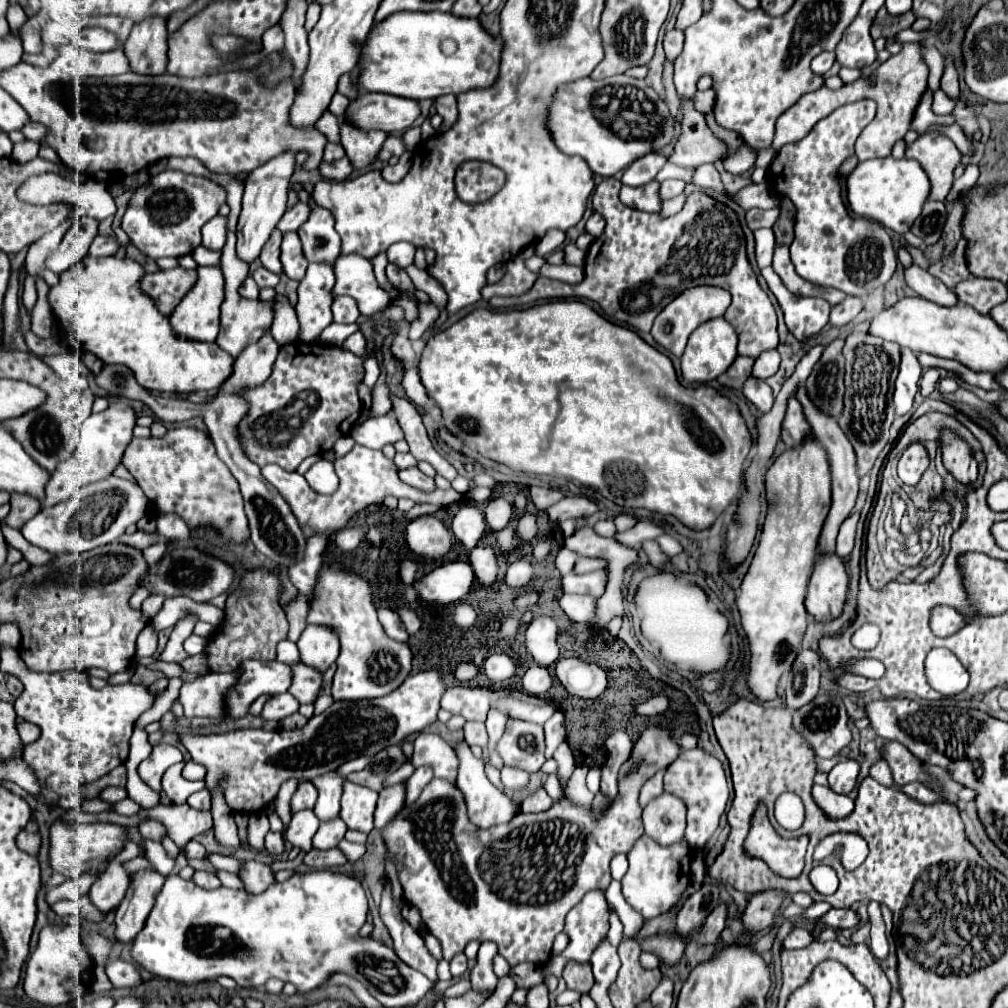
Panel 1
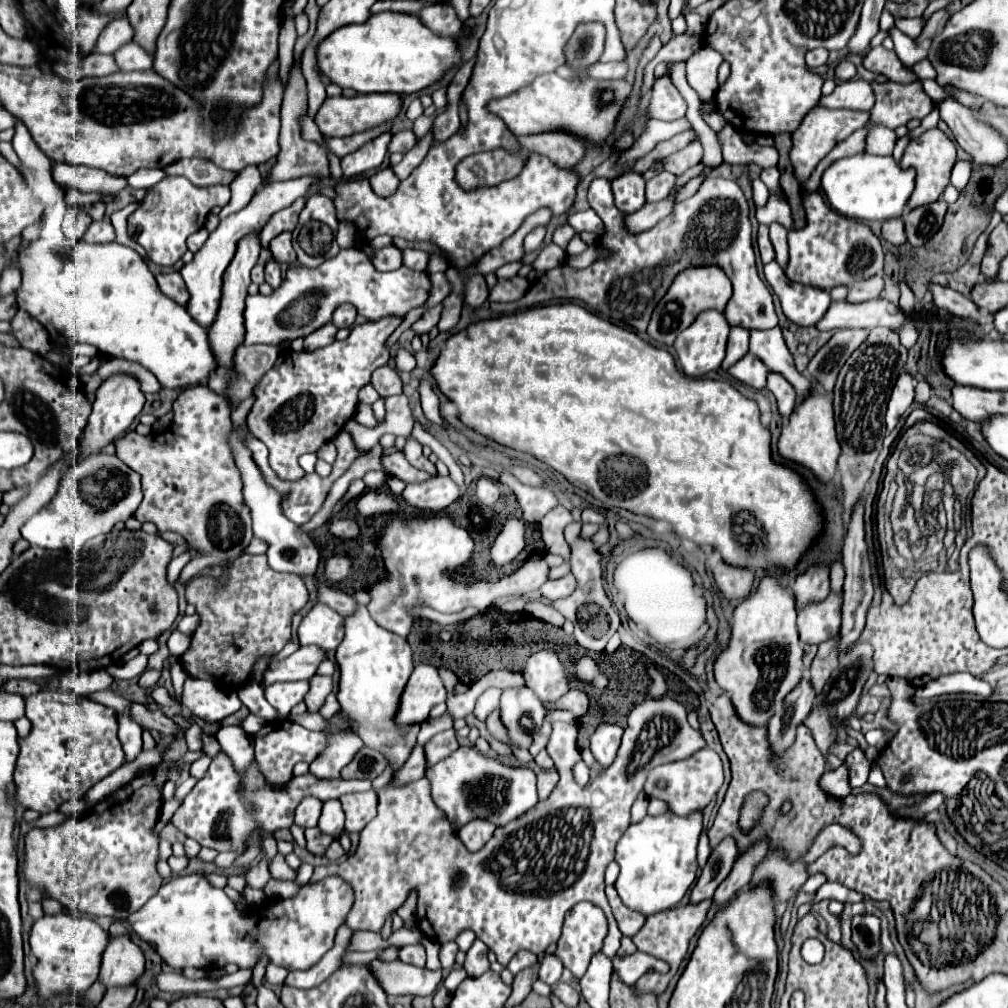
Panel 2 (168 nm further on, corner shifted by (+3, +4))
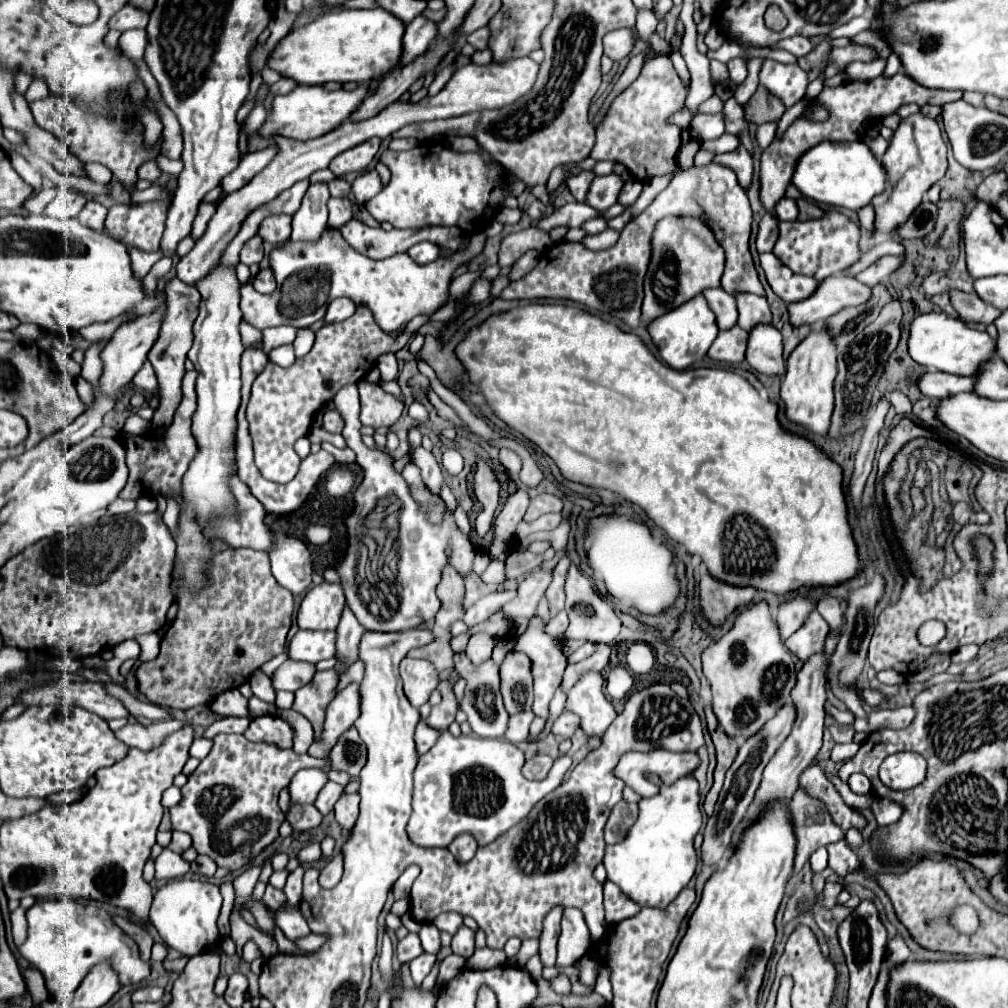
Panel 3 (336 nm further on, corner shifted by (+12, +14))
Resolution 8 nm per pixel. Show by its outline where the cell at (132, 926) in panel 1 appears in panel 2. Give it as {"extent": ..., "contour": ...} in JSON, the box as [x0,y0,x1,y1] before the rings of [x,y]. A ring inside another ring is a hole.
{"extent":[99,936,145,988],"contour":[[[111,936],[111,944],[103,954],[99,982],[105,988],[125,988],[137,984],[145,970],[145,956],[129,936]]]}

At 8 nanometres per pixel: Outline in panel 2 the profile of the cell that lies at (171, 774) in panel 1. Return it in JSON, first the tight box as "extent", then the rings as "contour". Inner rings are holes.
{"extent":[191,756,211,780],"contour":[[[203,756],[203,758],[195,760],[195,762],[191,764],[191,776],[195,776],[197,780],[201,780],[201,778],[203,778],[203,774],[207,772],[209,762],[211,762],[211,758],[207,758],[207,756]]]}

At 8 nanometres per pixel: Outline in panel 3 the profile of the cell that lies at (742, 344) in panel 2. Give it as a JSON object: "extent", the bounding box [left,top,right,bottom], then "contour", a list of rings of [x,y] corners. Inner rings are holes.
{"extent":[704,288,738,330],"contour":[[[712,288],[710,292],[704,294],[704,298],[708,300],[712,312],[716,314],[716,324],[720,330],[730,330],[736,326],[736,318],[738,318],[736,298],[726,296],[726,292],[722,292],[720,288]]]}

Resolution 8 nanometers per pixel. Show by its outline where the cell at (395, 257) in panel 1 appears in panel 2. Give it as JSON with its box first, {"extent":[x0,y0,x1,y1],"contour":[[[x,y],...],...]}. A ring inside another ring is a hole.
{"extent":[403,250,429,270],"contour":[[[403,250],[403,264],[411,270],[427,270],[429,264],[429,254],[421,250]]]}

